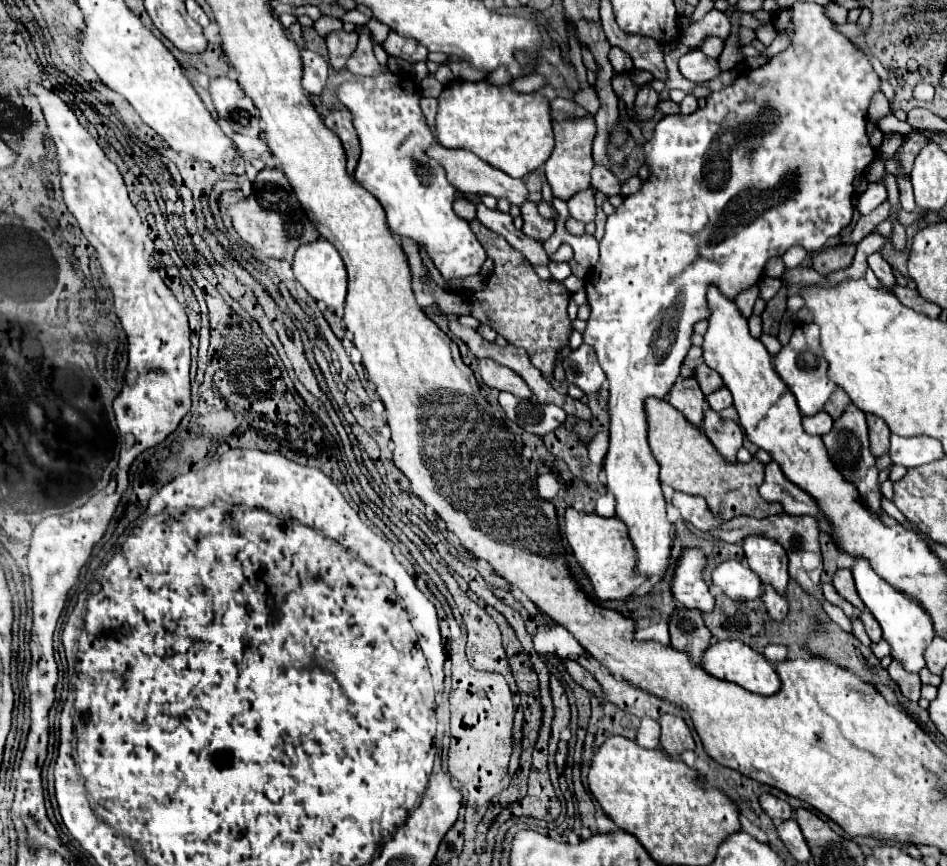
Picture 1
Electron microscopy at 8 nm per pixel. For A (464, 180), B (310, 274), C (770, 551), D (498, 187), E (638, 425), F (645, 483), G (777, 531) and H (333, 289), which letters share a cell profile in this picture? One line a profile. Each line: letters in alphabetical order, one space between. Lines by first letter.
A D
B H
C
E F
G

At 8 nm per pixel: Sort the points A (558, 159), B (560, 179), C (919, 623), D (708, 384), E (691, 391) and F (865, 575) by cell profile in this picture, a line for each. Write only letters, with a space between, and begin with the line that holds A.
A B
C F
D
E

